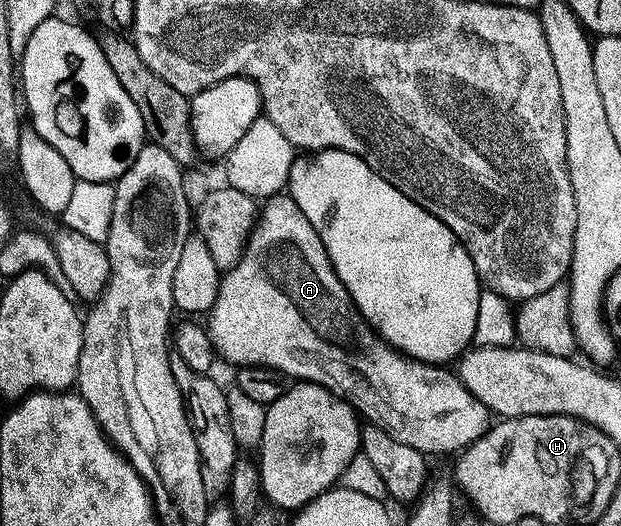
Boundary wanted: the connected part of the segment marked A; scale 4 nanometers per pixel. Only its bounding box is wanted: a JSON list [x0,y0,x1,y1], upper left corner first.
[207,192,490,456]

